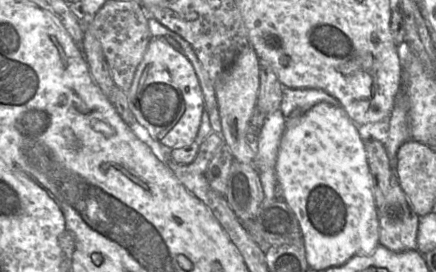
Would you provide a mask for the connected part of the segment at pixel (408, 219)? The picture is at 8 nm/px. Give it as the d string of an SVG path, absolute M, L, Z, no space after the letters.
M392 177L385 200L377 207L377 215L380 245L393 252L417 249L419 216L397 178Z

